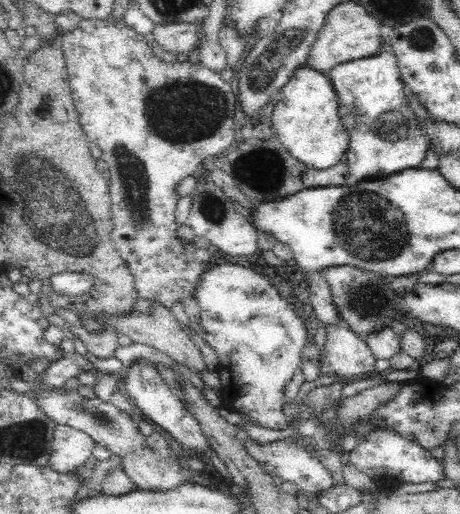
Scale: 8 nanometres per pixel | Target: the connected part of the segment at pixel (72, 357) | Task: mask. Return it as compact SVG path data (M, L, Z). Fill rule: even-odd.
M67 354L60 361L52 361L44 373L38 375L36 381L44 382L50 388L62 388L62 386L72 379L78 377L83 371L90 371L96 376L98 369L81 354Z

